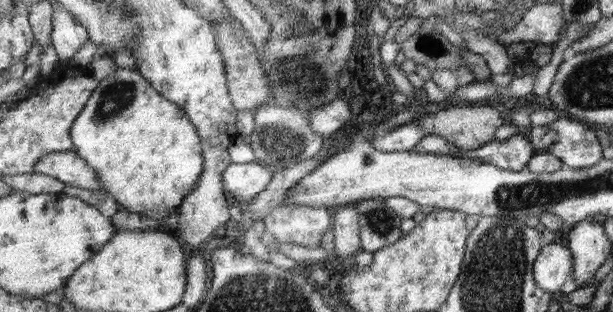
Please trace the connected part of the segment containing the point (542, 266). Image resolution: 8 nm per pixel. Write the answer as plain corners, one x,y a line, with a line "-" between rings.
544,244
533,268
537,284
543,290
552,294
561,292
563,284
574,270
572,250
563,244

